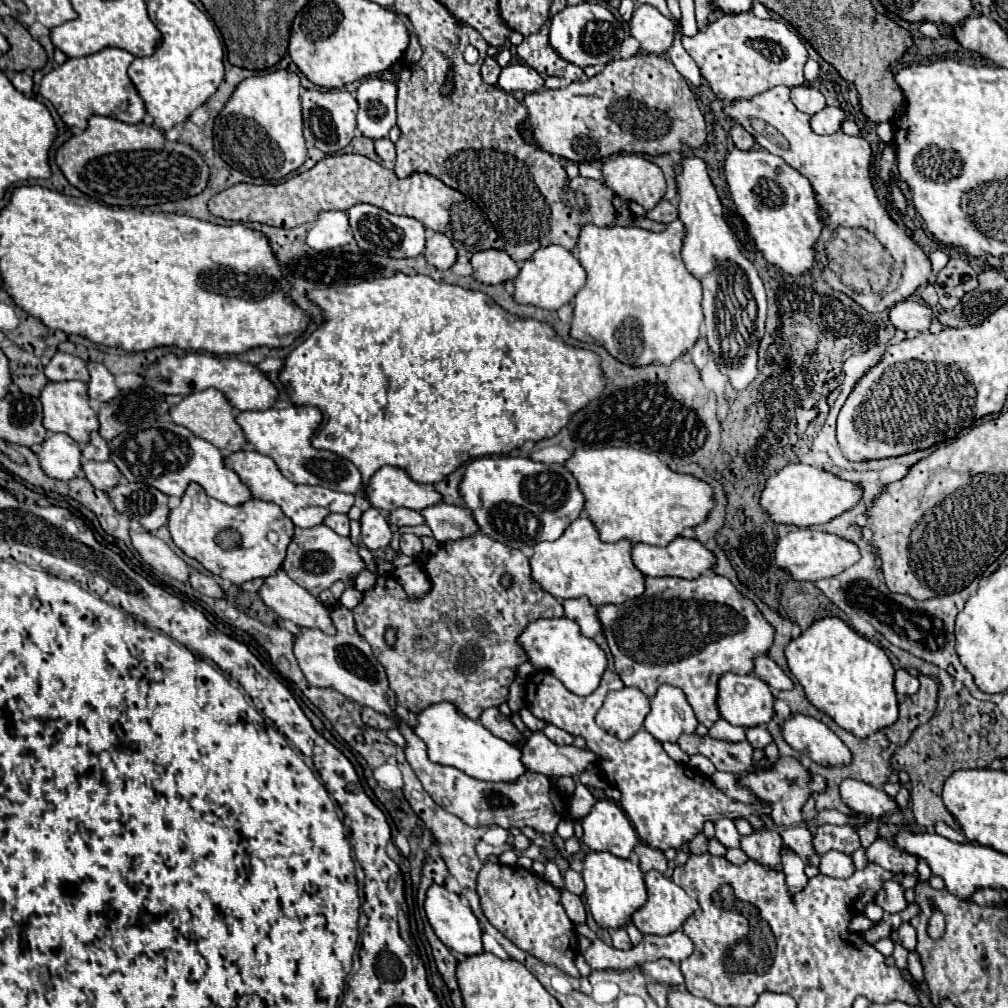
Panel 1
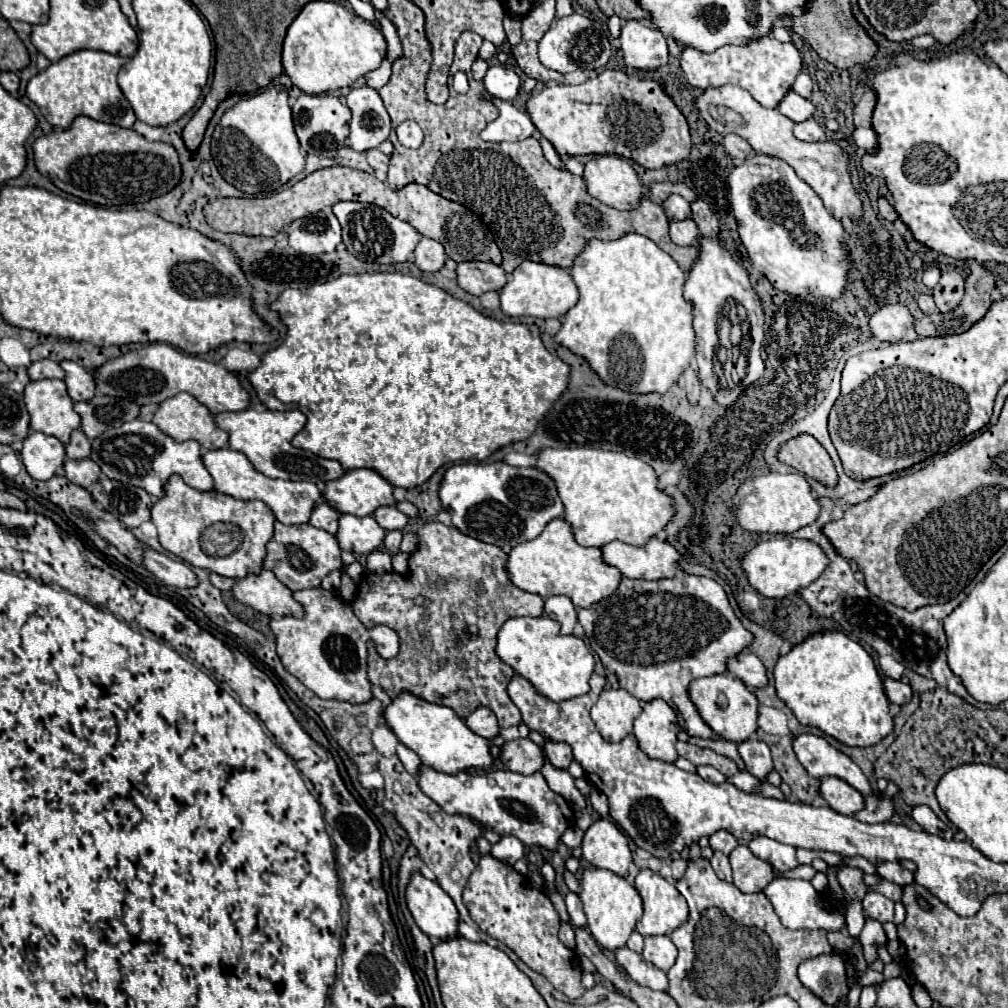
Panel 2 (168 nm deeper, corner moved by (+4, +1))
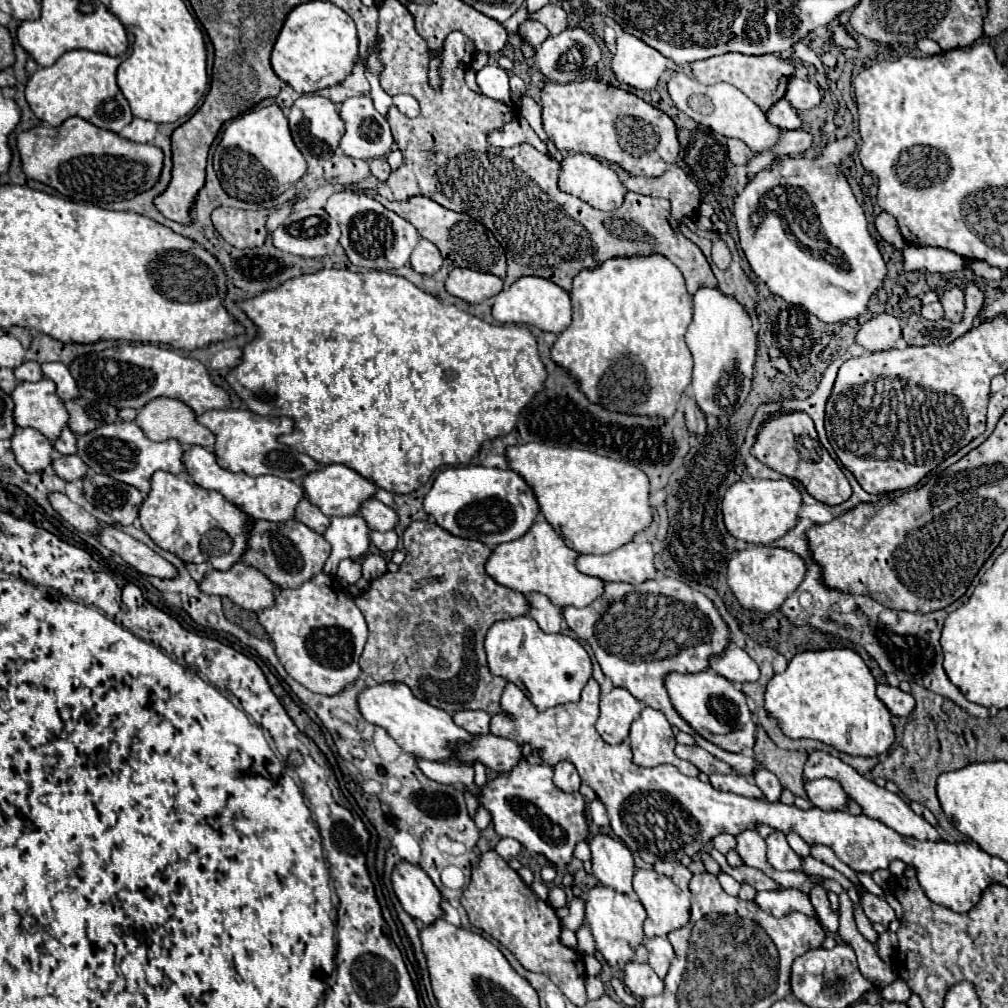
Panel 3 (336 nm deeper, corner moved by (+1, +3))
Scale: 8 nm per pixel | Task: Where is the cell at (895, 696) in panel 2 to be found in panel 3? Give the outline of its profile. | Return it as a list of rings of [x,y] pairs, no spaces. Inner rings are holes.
[[[879,684],[877,696],[895,716],[907,716],[915,706],[915,698],[909,692],[903,692],[901,688],[895,688],[889,684]]]

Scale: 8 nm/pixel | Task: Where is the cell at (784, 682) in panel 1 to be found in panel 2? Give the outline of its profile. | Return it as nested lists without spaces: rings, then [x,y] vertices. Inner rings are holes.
[[[742,650],[738,656],[730,658],[726,662],[726,668],[730,674],[734,674],[738,680],[742,680],[748,688],[762,688],[768,684],[766,668],[762,660],[752,654],[750,650]]]

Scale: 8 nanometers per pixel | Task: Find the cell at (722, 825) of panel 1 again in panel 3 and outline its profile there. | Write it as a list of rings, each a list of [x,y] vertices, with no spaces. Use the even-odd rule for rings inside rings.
[[[719,834],[713,838],[713,846],[721,852],[721,854],[727,854],[729,850],[735,848],[735,836],[731,834]]]

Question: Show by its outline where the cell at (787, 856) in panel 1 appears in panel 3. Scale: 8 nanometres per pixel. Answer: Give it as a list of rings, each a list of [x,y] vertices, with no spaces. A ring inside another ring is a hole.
[[[781,888],[781,890],[763,890],[757,892],[755,902],[769,914],[781,918],[789,912],[801,912],[809,918],[817,920],[817,912],[809,900],[809,894],[795,888]]]

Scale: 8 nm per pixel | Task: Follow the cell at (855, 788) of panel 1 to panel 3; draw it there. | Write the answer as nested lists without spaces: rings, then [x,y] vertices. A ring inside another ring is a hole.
[[[833,778],[807,780],[805,790],[809,800],[821,810],[847,810],[847,792]]]

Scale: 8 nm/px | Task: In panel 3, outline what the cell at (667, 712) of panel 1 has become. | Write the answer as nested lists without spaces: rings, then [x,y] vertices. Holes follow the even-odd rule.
[[[651,706],[643,708],[641,716],[631,724],[631,750],[633,762],[645,768],[659,766],[659,764],[673,764],[679,772],[687,776],[697,776],[699,770],[681,758],[675,756],[675,734],[671,730],[669,720],[661,710]]]

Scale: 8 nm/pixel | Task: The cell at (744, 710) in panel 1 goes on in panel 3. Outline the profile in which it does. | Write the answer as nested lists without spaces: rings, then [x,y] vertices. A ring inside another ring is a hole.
[[[705,670],[705,672],[697,672],[697,674],[671,672],[665,680],[665,686],[667,686],[667,692],[671,696],[675,710],[703,738],[707,738],[709,742],[713,742],[729,752],[741,752],[745,748],[753,748],[757,724],[753,720],[751,710],[747,708],[745,694],[739,692],[733,686],[733,682],[723,678],[721,674],[715,674],[713,670]]]

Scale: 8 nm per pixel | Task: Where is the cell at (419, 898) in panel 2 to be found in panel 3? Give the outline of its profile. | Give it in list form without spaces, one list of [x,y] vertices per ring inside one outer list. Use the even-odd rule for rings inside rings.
[[[399,862],[393,870],[391,880],[401,906],[411,918],[421,920],[425,926],[429,926],[443,916],[443,896],[419,866]]]

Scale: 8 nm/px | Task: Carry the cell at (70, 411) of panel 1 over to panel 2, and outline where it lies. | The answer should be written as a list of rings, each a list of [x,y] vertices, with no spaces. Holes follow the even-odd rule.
[[[38,380],[30,382],[24,388],[24,404],[30,414],[30,430],[44,432],[48,436],[58,438],[62,444],[68,444],[68,436],[72,430],[80,428],[80,416],[74,412],[72,400],[68,400],[68,392],[62,380]]]

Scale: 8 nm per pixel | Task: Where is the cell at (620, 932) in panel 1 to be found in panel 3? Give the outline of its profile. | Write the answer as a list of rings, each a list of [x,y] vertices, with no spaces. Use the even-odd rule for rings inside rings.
[[[627,962],[625,968],[625,986],[631,990],[633,996],[641,996],[641,998],[647,998],[647,996],[657,996],[663,992],[663,980],[651,970],[649,964],[641,964],[641,962]]]

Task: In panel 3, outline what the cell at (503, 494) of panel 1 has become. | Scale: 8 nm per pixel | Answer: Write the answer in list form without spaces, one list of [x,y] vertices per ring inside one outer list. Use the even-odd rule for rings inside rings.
[[[481,464],[449,466],[441,470],[423,500],[423,508],[447,532],[469,540],[481,540],[491,548],[521,538],[539,516],[539,502],[523,476],[511,468],[501,470]]]

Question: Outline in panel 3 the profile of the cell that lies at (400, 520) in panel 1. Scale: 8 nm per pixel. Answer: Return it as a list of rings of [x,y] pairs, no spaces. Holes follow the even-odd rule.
[[[371,498],[367,500],[363,506],[361,506],[361,512],[359,512],[371,530],[379,530],[379,532],[387,532],[387,530],[393,530],[395,524],[399,522],[399,516],[395,514],[393,508],[385,506],[383,502]]]

